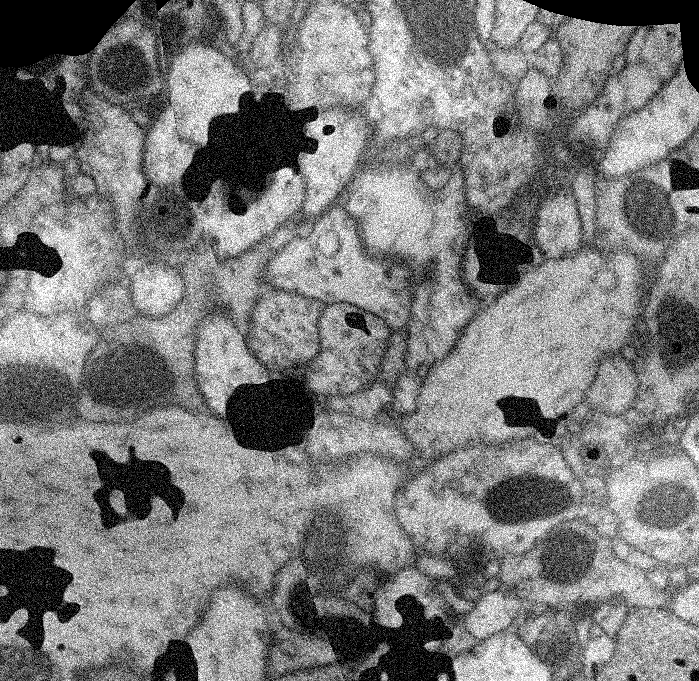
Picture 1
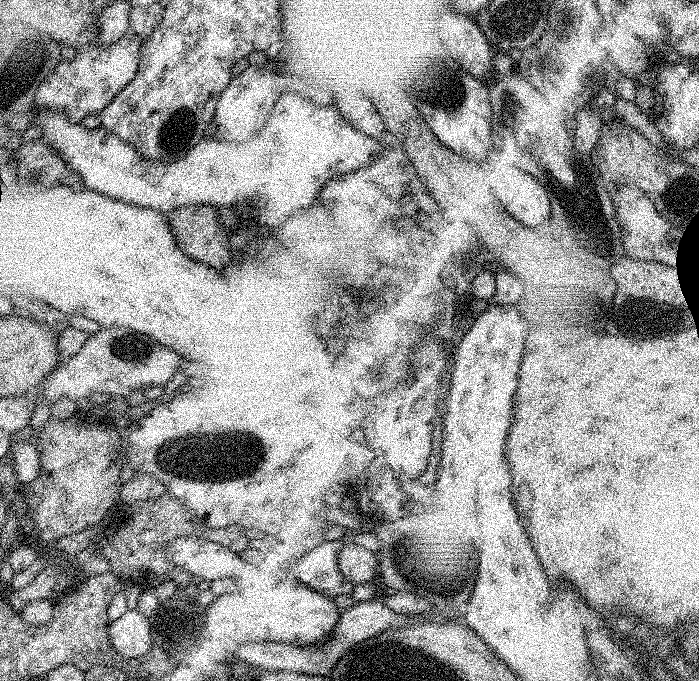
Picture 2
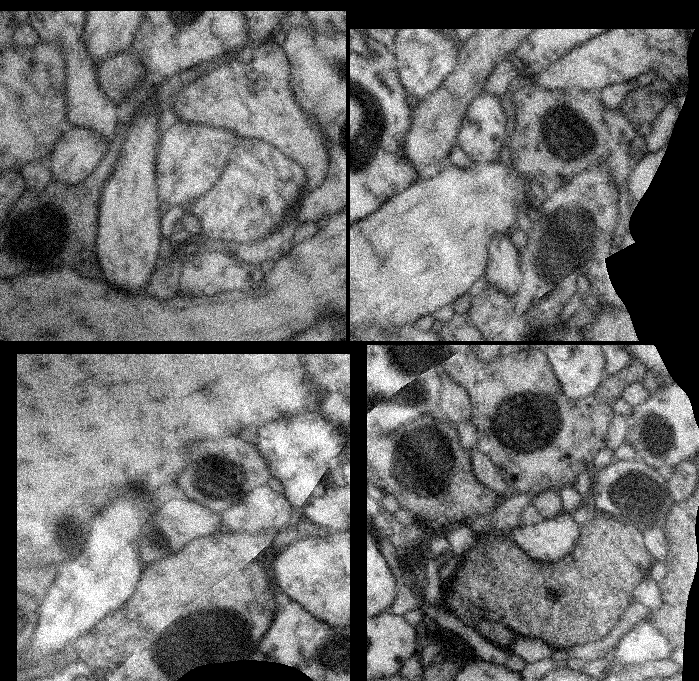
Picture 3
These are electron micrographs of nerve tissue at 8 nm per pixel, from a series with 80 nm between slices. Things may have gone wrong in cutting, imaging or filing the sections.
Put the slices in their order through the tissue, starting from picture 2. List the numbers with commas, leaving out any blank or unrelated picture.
2, 1, 3

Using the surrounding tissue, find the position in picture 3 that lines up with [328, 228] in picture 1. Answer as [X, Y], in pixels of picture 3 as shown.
[266, 61]

